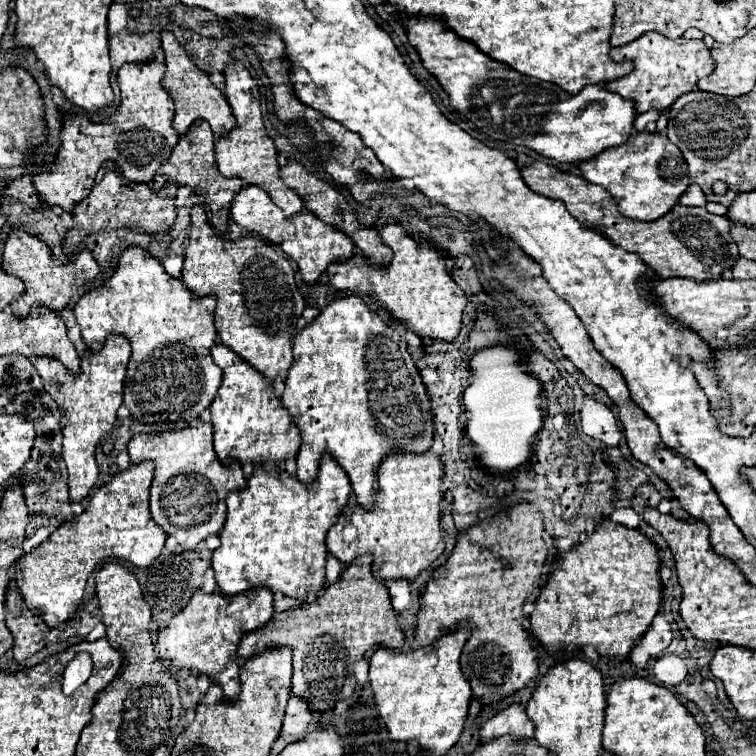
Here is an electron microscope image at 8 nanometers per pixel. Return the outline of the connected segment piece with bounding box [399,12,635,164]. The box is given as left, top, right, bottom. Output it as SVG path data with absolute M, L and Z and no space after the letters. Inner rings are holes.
M399 12L399 16L407 30L409 44L419 52L419 58L421 58L425 70L429 74L433 74L439 80L439 84L443 86L443 90L449 94L453 110L463 114L467 120L471 120L479 130L483 130L483 134L487 134L495 140L505 140L505 142L527 146L545 158L553 158L557 162L569 162L569 164L585 162L585 160L597 156L599 152L603 152L605 148L623 144L627 140L627 136L631 136L633 122L635 122L635 106L631 100L625 100L619 94L609 92L601 86L585 86L579 94L569 96L565 90L561 90L559 86L555 86L551 82L543 82L539 78L529 78L525 74L515 72L507 64L491 60L479 48L475 48L475 44L459 38L455 32L445 28L443 18L413 18L413 16L401 14L401 12ZM497 96L501 98L499 104L489 104Z

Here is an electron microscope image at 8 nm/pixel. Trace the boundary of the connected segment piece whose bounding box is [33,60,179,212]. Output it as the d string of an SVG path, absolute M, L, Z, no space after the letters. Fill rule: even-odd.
M155 60L127 62L117 72L121 104L119 104L117 112L111 116L111 120L113 120L111 124L105 124L105 122L95 124L89 118L85 118L83 114L73 114L69 120L67 120L67 114L61 116L61 134L59 134L61 146L57 150L57 156L55 156L53 164L37 168L33 174L33 184L45 202L49 202L51 206L61 206L63 210L71 212L83 198L89 196L89 192L95 184L95 176L97 176L101 164L107 160L115 160L117 164L121 164L125 178L131 182L151 182L153 180L157 168L171 156L175 144L179 142L179 132L175 132L175 128L171 126L173 124L173 100L161 86L163 76L165 76L165 64L159 64Z

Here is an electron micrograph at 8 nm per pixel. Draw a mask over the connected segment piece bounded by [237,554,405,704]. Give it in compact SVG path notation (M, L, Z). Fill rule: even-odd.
M363 554L363 556L355 558L343 570L339 580L329 584L315 602L299 604L293 610L273 614L273 618L265 626L261 626L253 632L247 632L239 642L239 650L237 650L239 656L247 660L247 658L263 652L263 648L291 646L293 648L293 696L301 696L305 700L325 700L325 704L337 704L339 700L351 696L351 692L357 684L355 676L351 674L353 664L357 660L361 660L365 656L365 652L371 648L383 646L383 648L399 650L405 642L405 634L399 626L397 612L391 608L387 586L383 582L375 580L371 574L371 560L373 560L371 554Z

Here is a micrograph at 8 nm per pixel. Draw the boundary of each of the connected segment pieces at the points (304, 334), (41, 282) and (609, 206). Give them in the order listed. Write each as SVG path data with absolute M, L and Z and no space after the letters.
M345 296L333 300L295 336L293 358L295 360L289 368L281 400L299 426L303 438L303 444L297 452L297 478L303 484L313 482L317 478L321 456L329 452L347 472L357 496L357 504L361 508L371 508L379 462L387 454L427 452L433 442L433 414L429 408L427 390L421 382L415 362L409 356L407 342L393 326L383 322L365 300L359 296Z
M19 228L11 230L5 240L1 266L7 274L21 278L25 284L23 298L19 298L19 300L15 300L15 304L11 304L11 312L19 318L25 318L33 304L43 304L55 312L61 312L80 288L88 284L88 280L92 280L92 272L95 277L99 274L99 266L89 250L83 250L72 261L69 260L63 264L57 258L53 258L51 248L43 240L39 240L37 236L25 232L25 230L19 230Z
M545 162L523 166L521 174L527 186L537 194L565 202L567 212L571 212L571 216L575 216L583 226L597 230L613 244L639 254L641 260L651 266L659 278L691 278L697 282L713 280L721 278L725 270L731 270L739 258L739 248L735 240L731 240L731 220L727 216L715 216L705 208L677 204L671 212L655 222L639 222L625 218L605 188L591 184L581 176L561 172Z

